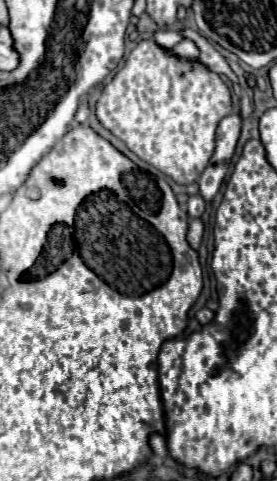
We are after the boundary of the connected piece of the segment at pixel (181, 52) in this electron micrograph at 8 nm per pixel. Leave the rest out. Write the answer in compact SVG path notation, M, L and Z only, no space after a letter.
M183 40L181 44L177 44L177 46L173 46L171 50L167 50L171 56L177 56L177 58L183 58L183 60L197 60L197 56L199 56L199 50L197 50L197 46L191 42L191 40Z

